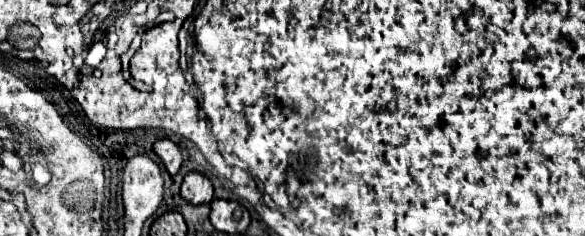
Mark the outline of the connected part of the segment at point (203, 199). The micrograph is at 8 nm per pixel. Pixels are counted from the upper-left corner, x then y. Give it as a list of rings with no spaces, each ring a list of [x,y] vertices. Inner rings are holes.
[[[189,172],[181,184],[181,196],[191,204],[209,204],[213,200],[213,184],[199,172]]]

